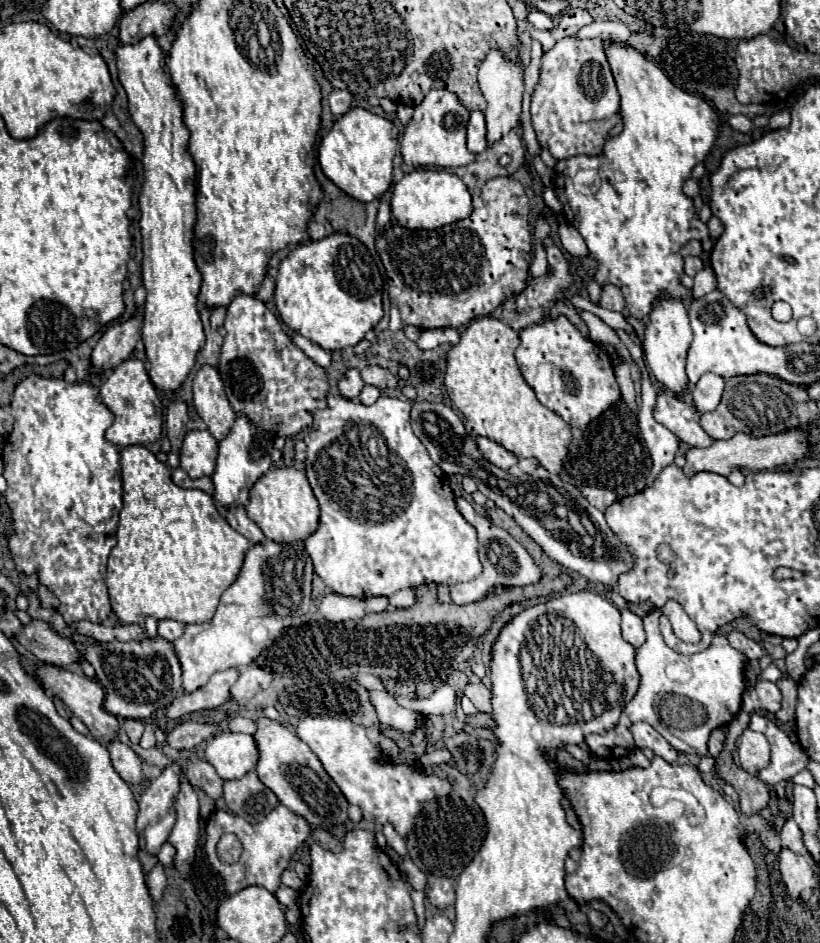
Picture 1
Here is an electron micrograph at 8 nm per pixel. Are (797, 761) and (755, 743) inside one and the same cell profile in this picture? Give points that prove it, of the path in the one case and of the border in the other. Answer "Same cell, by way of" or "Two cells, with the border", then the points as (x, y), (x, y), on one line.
Two cells, with the border (749, 729), (764, 734), (772, 747), (770, 765), (760, 770), (757, 775)

